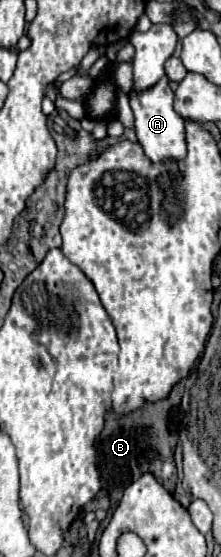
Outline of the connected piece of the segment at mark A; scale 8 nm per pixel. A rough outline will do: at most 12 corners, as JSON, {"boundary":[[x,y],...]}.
{"boundary":[[168,77],[130,91],[134,131],[152,161],[186,155]]}

